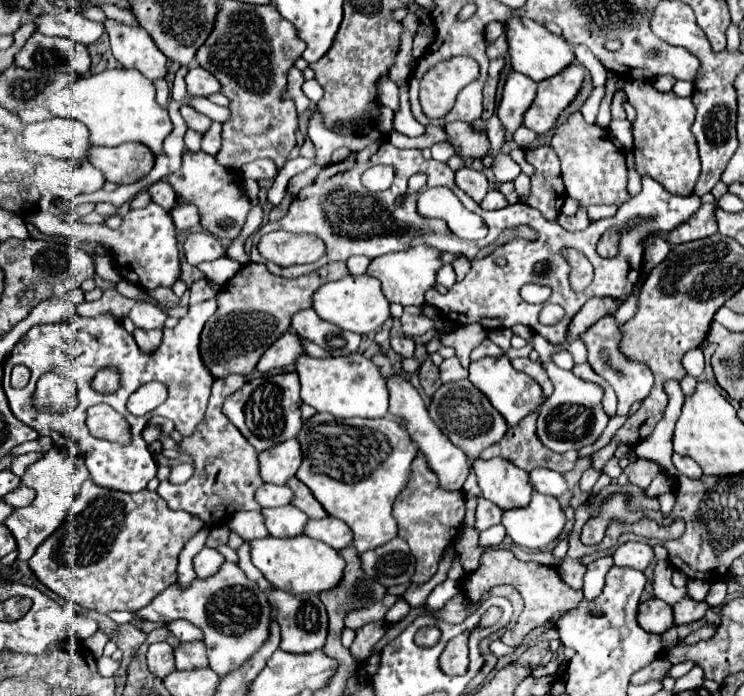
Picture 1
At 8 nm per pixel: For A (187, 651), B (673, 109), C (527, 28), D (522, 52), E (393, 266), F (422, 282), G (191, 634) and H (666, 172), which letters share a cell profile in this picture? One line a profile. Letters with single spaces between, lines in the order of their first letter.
A
B H
C D
E F
G

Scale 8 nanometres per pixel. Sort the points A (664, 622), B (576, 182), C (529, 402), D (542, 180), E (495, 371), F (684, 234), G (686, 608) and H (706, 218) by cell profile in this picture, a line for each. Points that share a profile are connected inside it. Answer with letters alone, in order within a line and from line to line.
A
B
C E
D
F H
G

